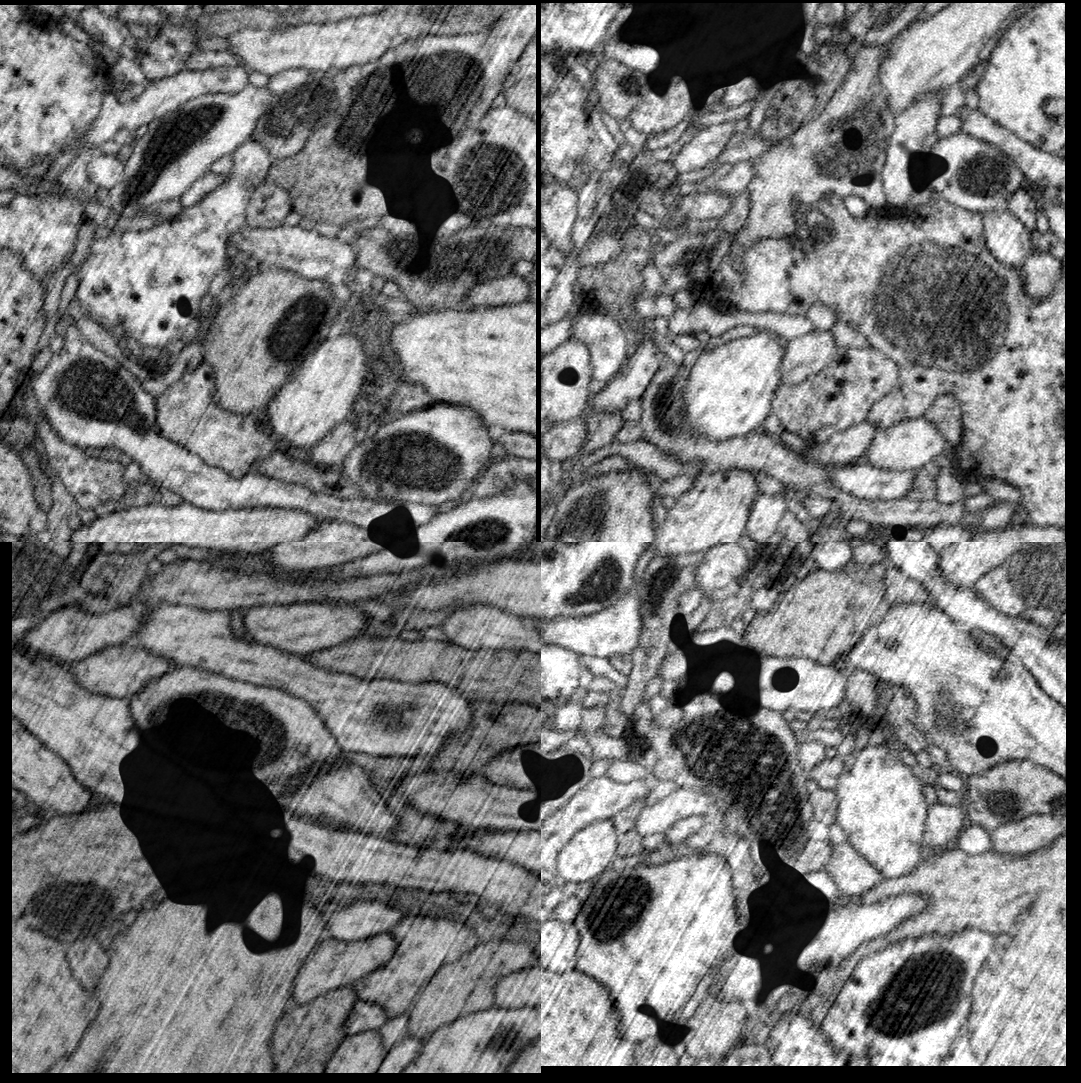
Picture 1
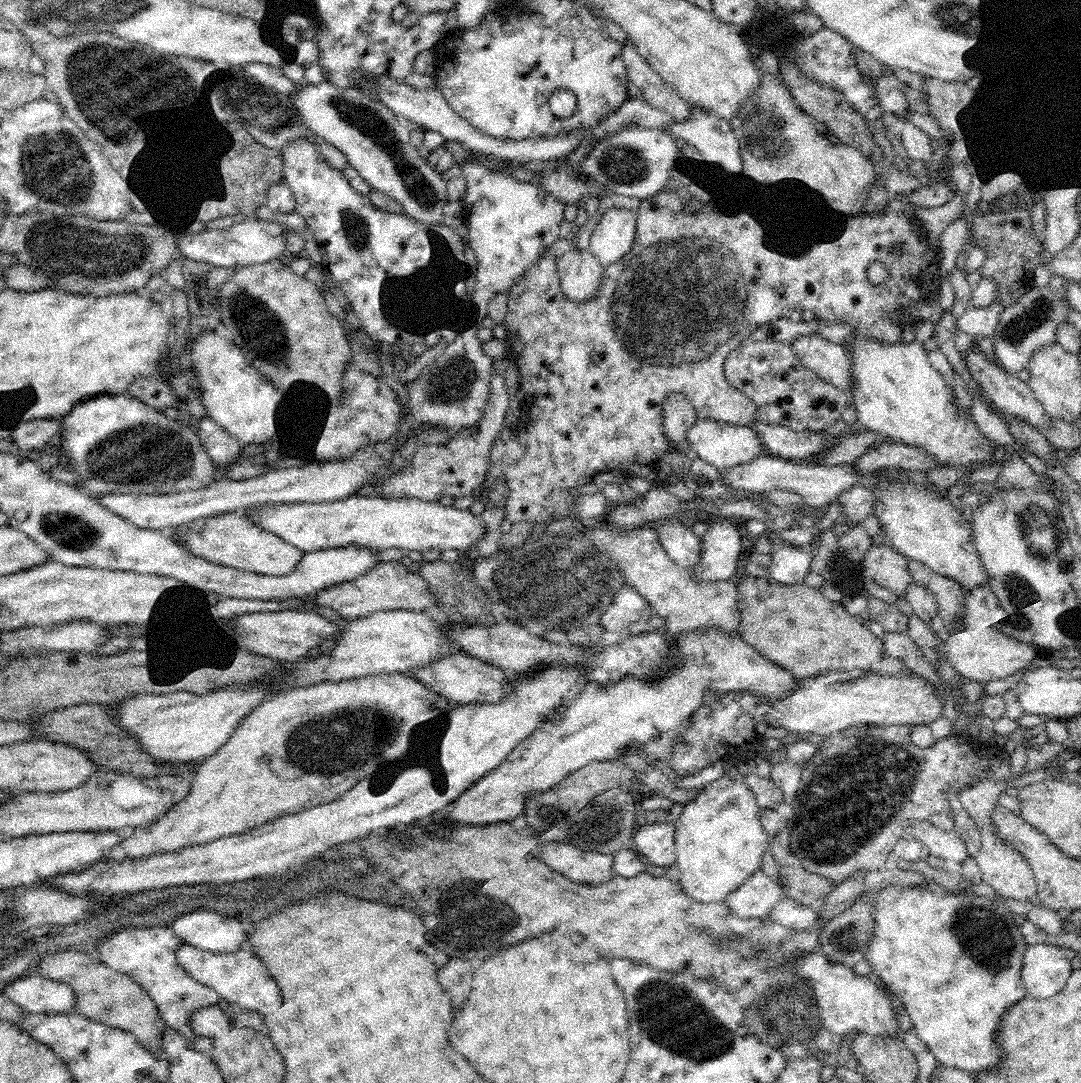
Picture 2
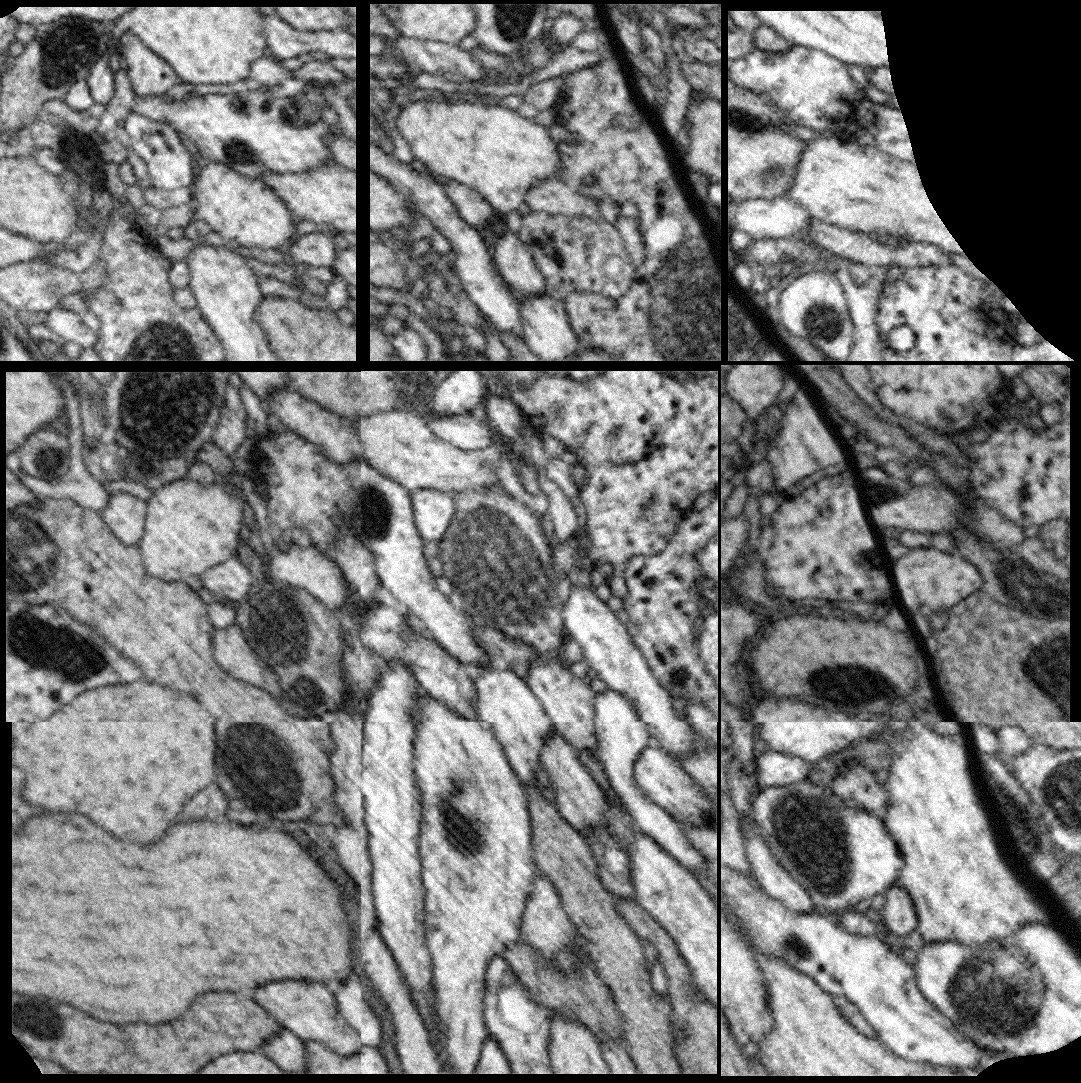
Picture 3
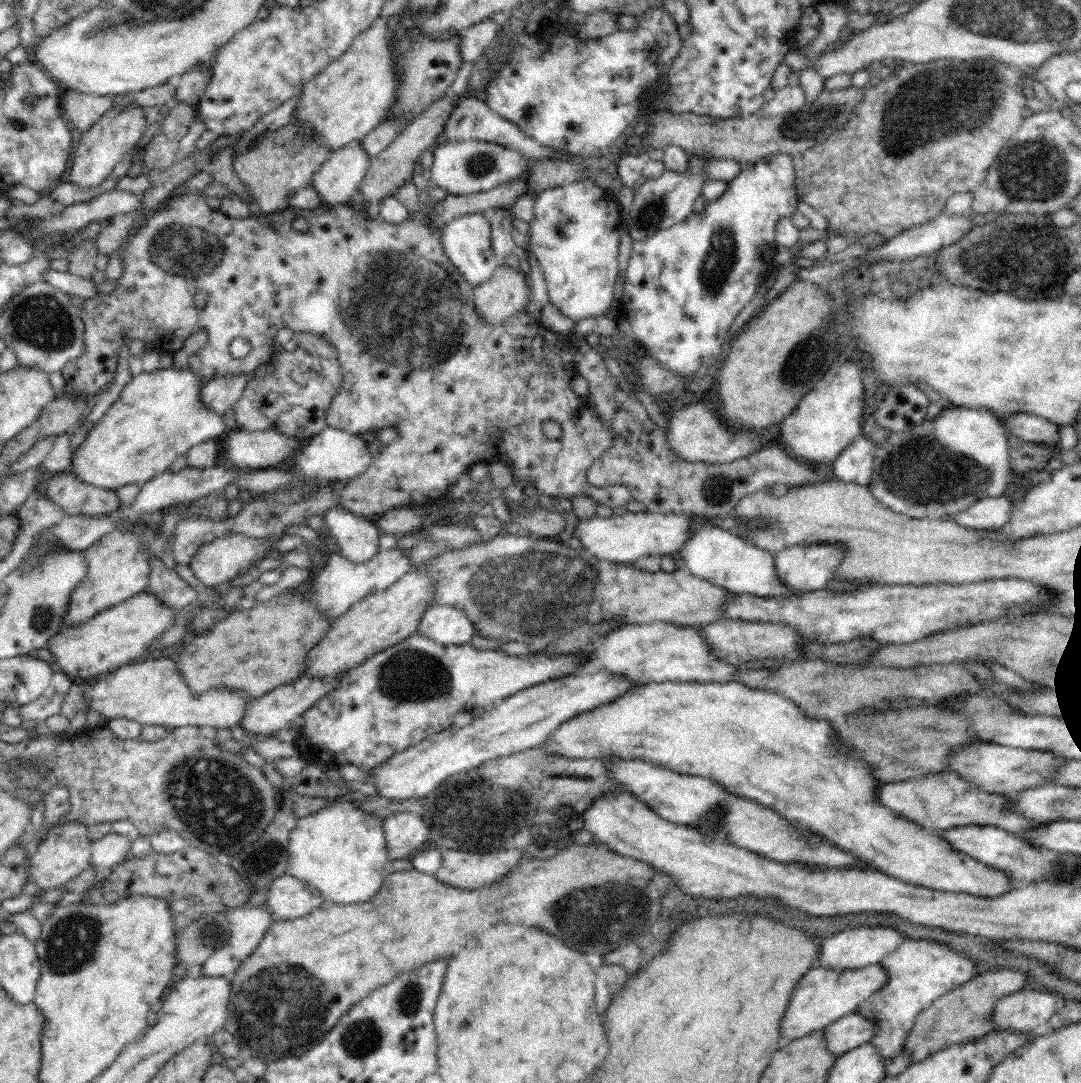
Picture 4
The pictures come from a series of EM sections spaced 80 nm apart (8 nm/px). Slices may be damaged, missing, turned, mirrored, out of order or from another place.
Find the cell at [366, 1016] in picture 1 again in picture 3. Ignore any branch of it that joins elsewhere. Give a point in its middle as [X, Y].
[285, 1051]

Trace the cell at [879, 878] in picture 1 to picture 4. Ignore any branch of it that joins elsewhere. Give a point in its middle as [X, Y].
[288, 898]

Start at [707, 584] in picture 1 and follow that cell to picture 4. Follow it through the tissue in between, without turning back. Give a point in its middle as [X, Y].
[218, 562]

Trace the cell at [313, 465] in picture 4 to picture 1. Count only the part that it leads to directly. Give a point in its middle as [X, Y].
[910, 445]

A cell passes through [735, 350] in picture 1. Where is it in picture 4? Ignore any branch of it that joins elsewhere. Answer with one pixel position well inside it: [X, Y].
[159, 416]

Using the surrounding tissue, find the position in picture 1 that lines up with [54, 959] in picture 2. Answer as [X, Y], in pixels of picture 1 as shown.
[507, 954]

